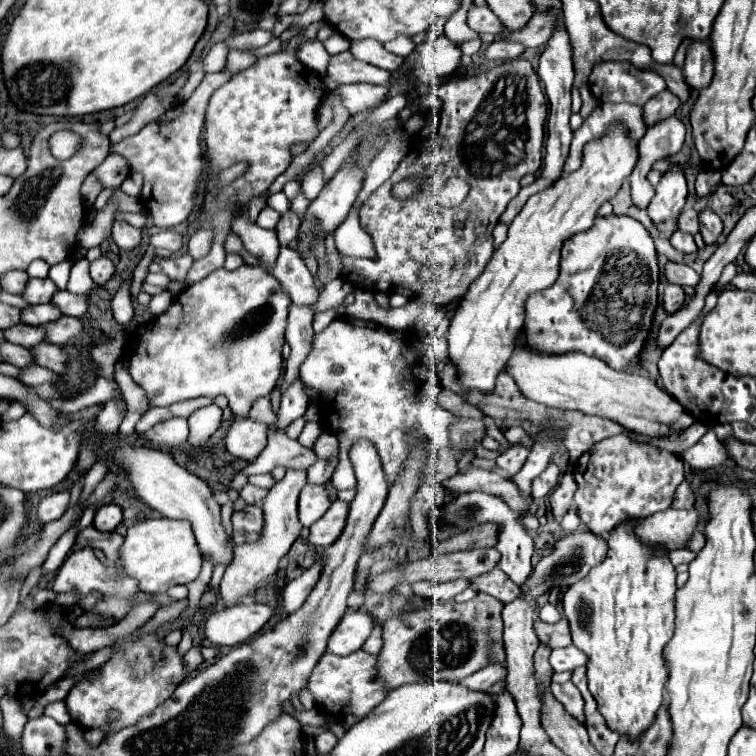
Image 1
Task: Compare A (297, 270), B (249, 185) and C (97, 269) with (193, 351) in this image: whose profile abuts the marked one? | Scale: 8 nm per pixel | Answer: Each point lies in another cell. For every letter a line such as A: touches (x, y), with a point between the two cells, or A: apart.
A: touches (281, 286)
B: touches (197, 281)
C: apart

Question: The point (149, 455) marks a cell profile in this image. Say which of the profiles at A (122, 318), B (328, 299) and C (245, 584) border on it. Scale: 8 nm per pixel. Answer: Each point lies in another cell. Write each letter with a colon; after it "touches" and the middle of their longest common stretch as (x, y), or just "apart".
A: apart
B: apart
C: touches (232, 556)

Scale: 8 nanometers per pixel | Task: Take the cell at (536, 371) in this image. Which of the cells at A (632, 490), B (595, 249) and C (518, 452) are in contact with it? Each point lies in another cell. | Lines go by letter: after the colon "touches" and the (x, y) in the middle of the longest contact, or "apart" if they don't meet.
A: touches (629, 432)
B: touches (570, 353)
C: apart

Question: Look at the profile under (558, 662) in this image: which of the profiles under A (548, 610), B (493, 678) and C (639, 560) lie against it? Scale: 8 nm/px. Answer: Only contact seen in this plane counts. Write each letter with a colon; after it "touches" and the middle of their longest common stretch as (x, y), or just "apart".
A: apart
B: apart
C: touches (582, 651)

